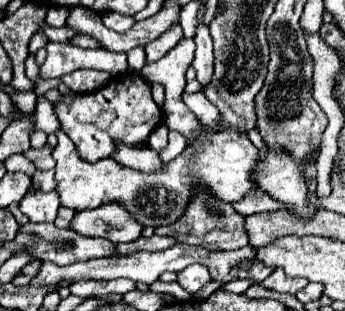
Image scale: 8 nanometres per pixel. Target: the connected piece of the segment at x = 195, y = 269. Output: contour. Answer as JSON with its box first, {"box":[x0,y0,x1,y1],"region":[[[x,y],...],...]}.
{"box":[178,265,210,293],"region":[[[190,265],[186,269],[182,269],[178,273],[178,283],[190,293],[198,293],[206,283],[210,283],[210,275],[206,271],[206,267],[200,267],[200,265]]]}

